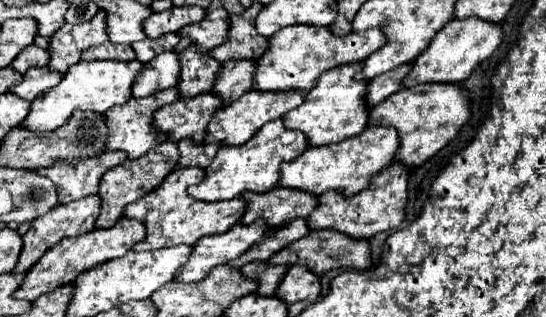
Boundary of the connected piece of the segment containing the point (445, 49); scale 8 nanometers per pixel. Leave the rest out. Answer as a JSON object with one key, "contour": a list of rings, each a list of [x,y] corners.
{"contour":[[[451,19],[429,43],[425,51],[413,61],[409,75],[403,79],[403,87],[421,85],[421,83],[461,83],[465,81],[473,69],[485,61],[501,43],[503,29],[501,25],[487,23],[483,19]]]}

